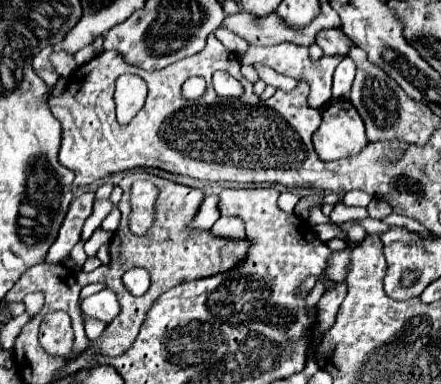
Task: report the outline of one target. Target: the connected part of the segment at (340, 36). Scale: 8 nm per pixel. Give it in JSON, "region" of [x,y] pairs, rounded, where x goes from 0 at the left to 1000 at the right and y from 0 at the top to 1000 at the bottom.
{"region":[[[737,78],[737,83],[723,83],[719,115],[732,125],[737,146],[755,146],[755,141],[787,146],[787,135],[805,120],[805,115],[796,115],[787,104],[787,94],[773,78]]]}

